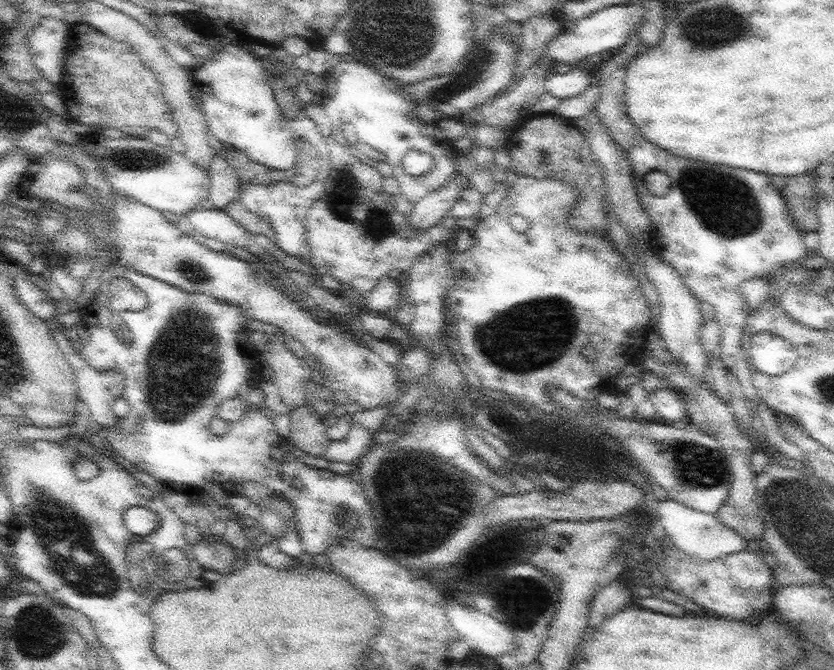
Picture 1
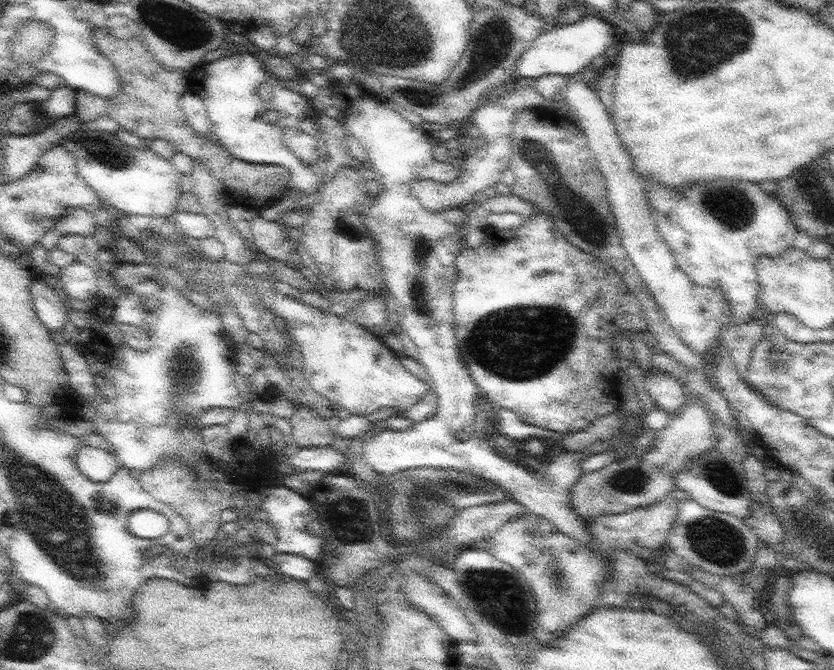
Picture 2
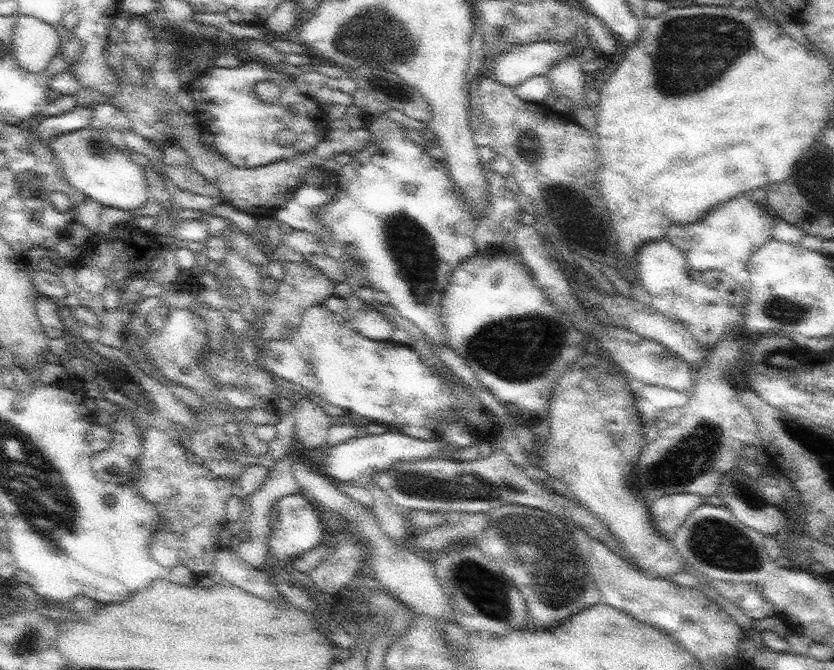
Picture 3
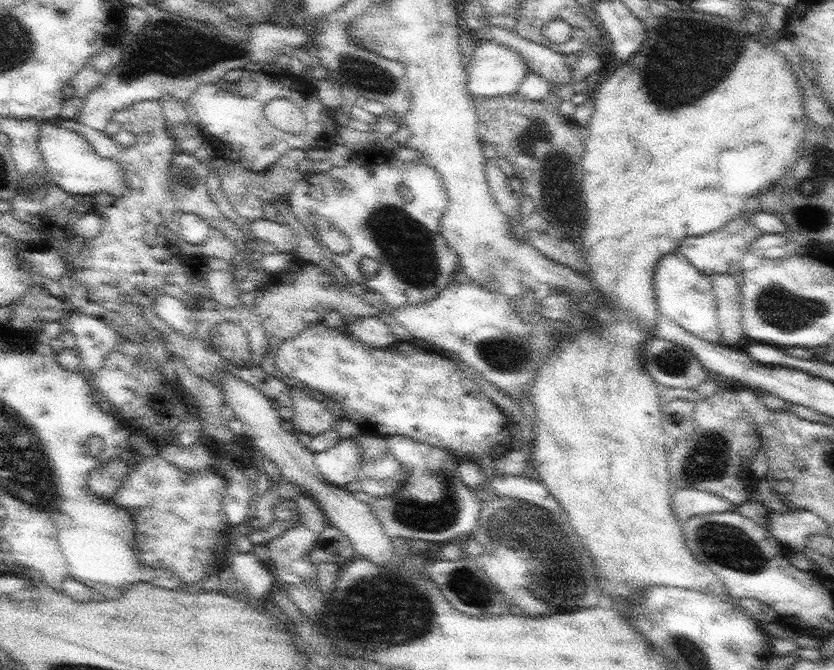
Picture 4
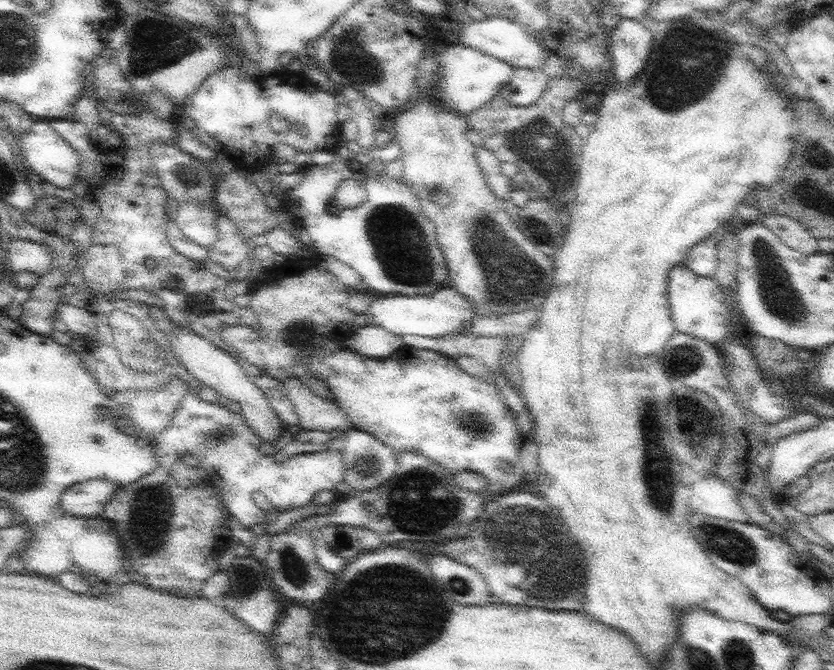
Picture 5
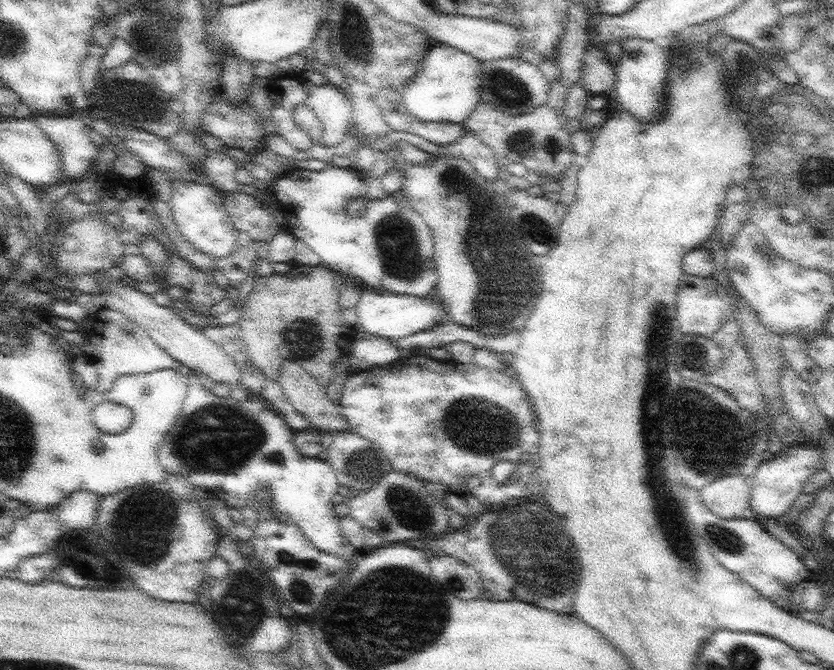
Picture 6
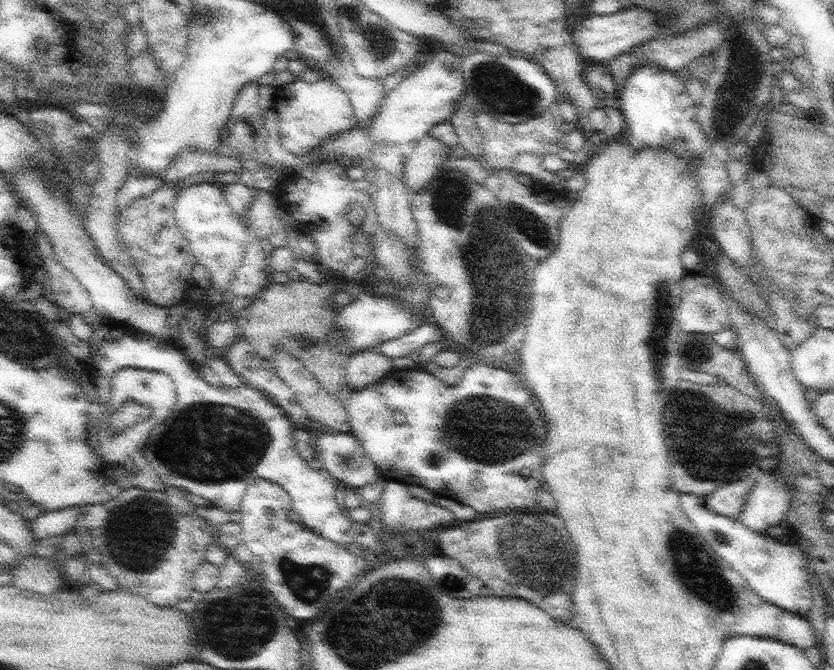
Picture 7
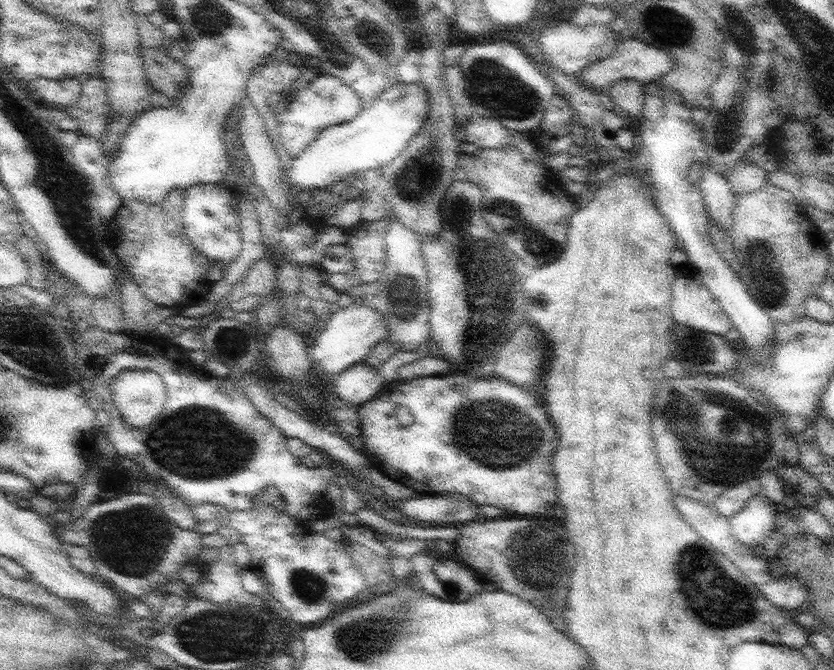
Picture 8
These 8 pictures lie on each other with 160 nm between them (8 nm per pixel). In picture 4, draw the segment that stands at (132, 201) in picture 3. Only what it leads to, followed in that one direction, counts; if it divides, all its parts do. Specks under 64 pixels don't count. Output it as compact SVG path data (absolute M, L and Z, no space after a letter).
M44 124L38 138L42 160L53 181L61 189L80 196L94 196L99 192L105 192L111 196L124 196L128 192L129 182L124 170L114 160L98 156L88 140L78 132L72 132L59 124Z

